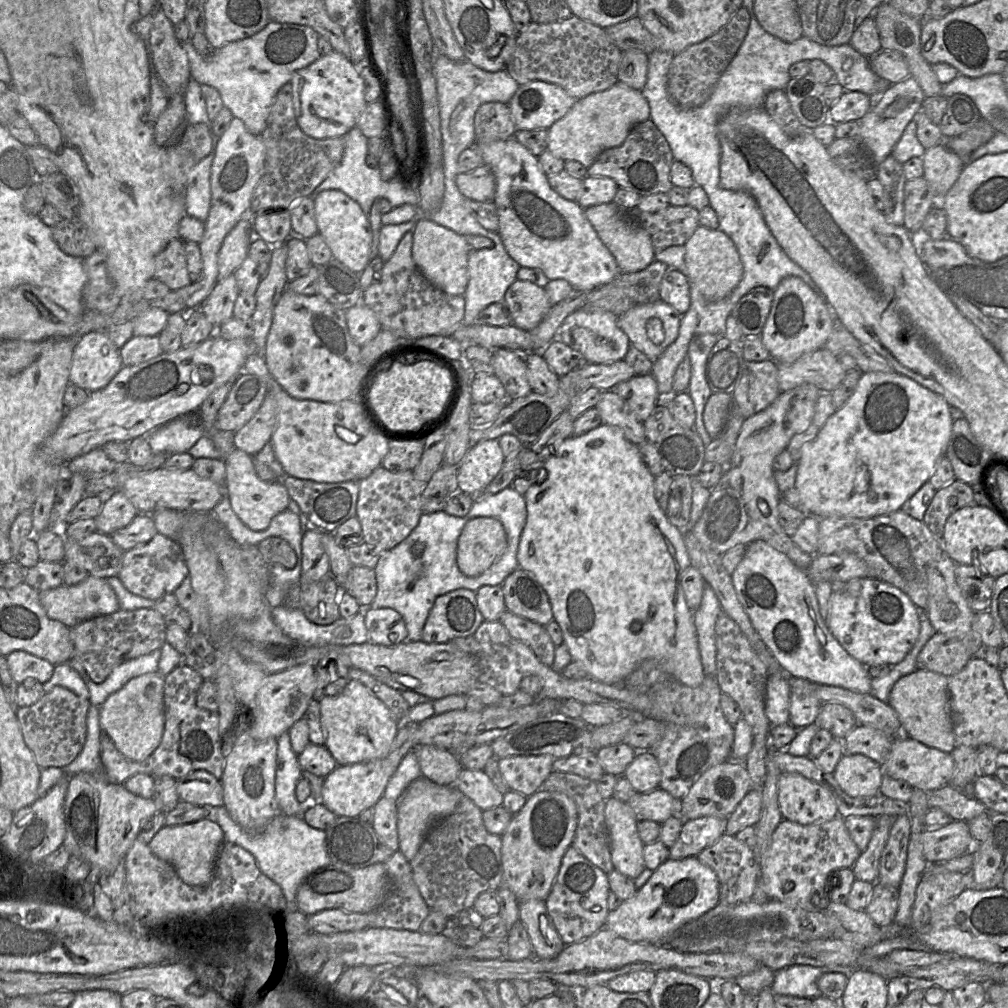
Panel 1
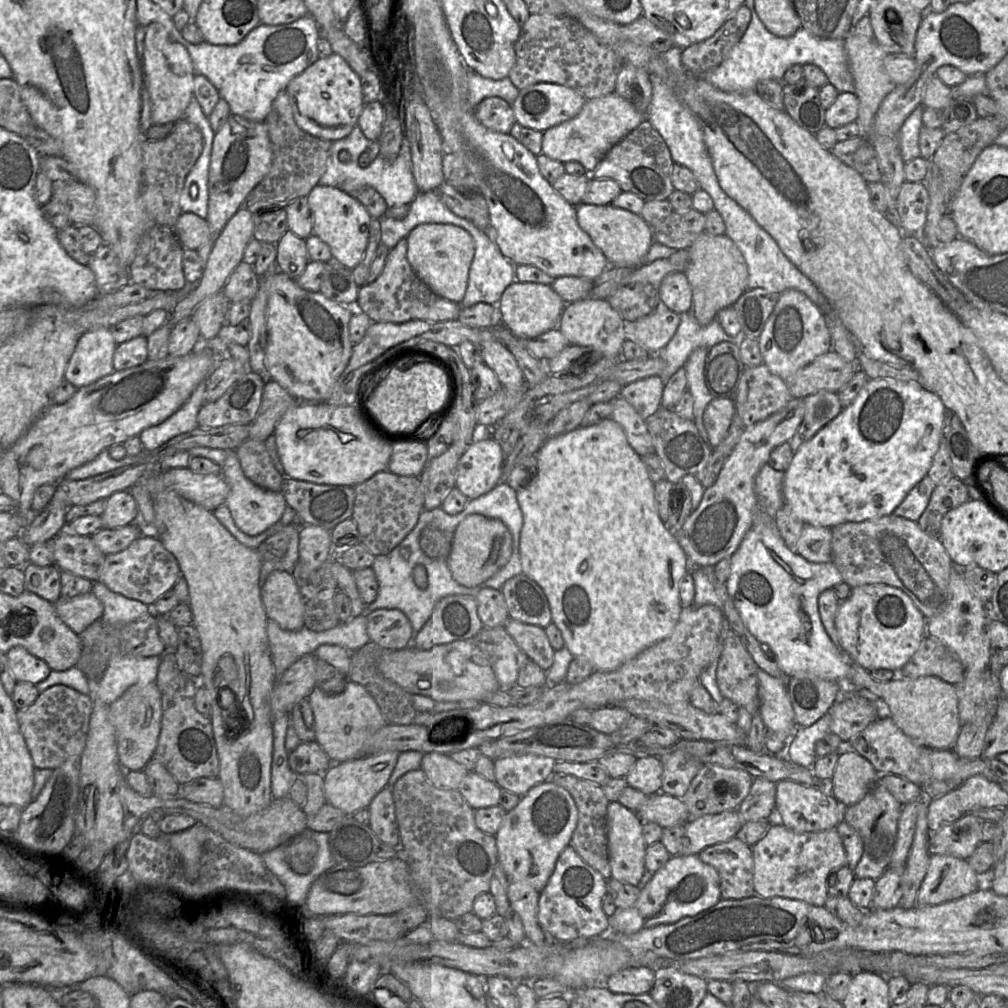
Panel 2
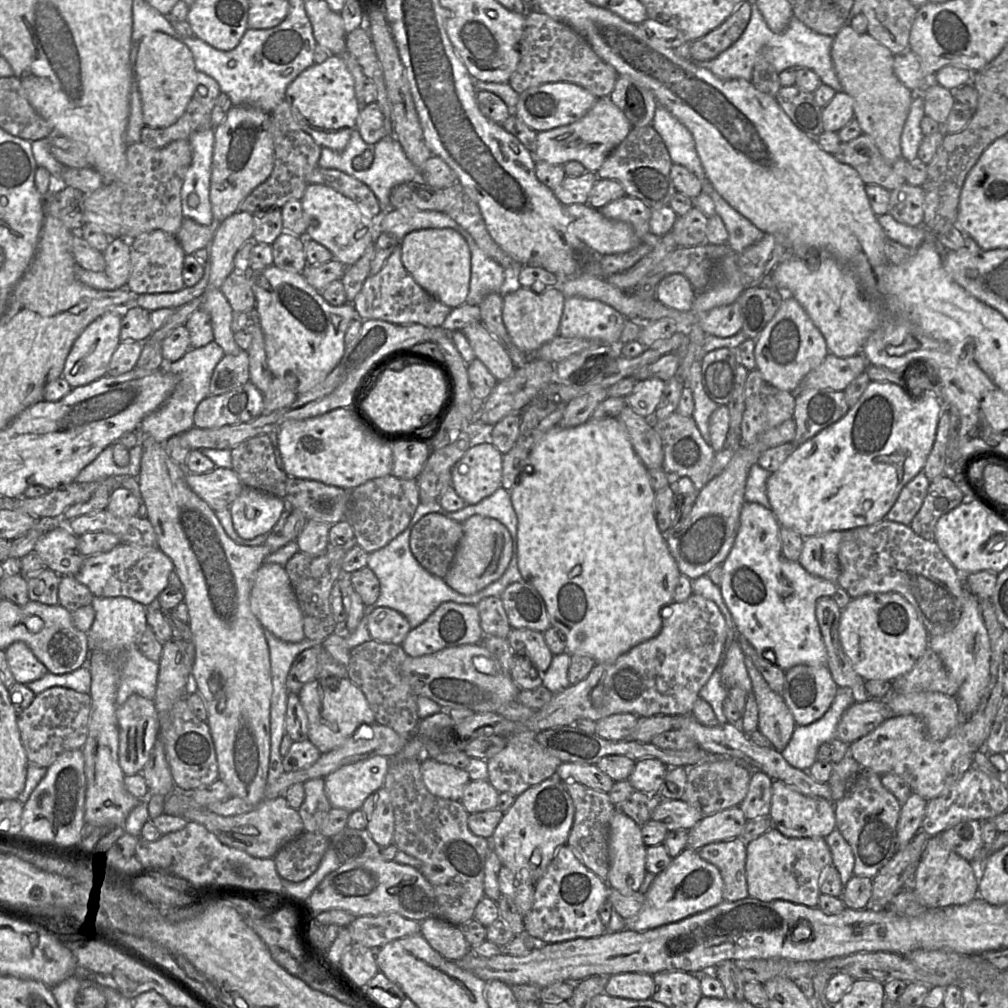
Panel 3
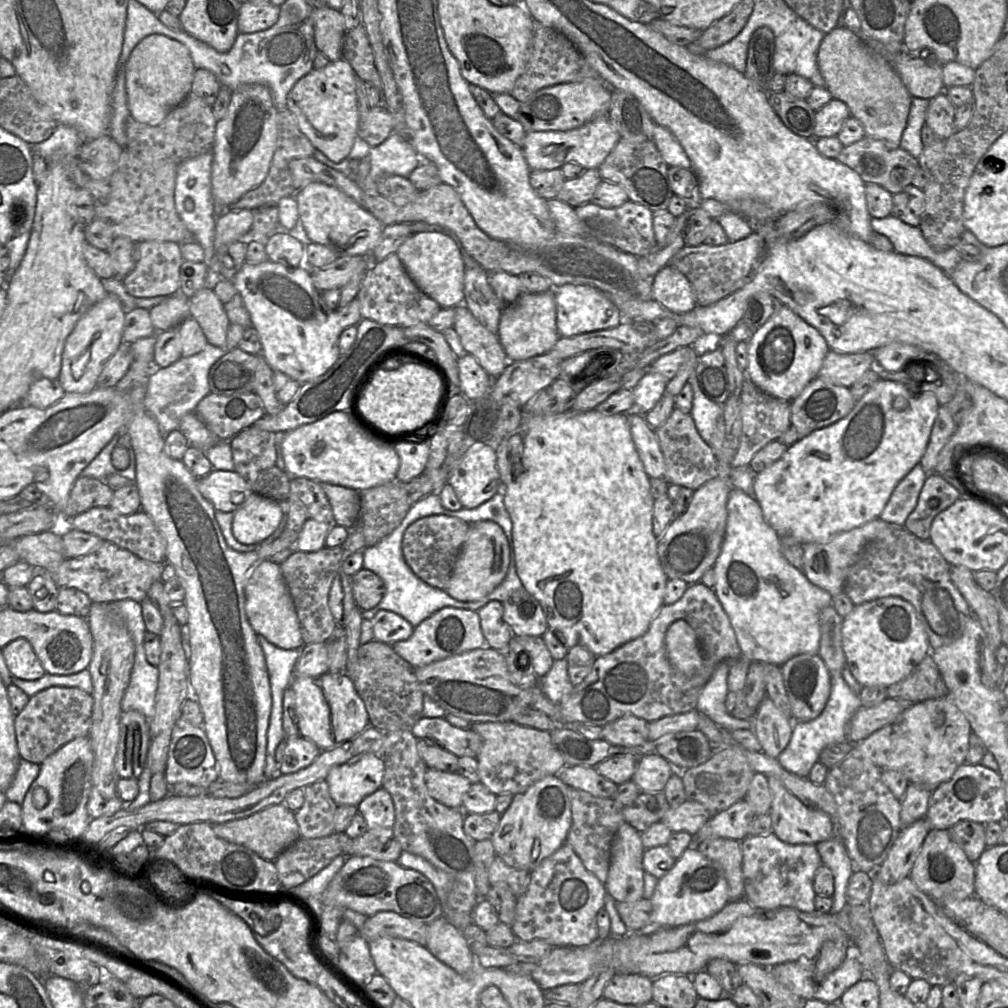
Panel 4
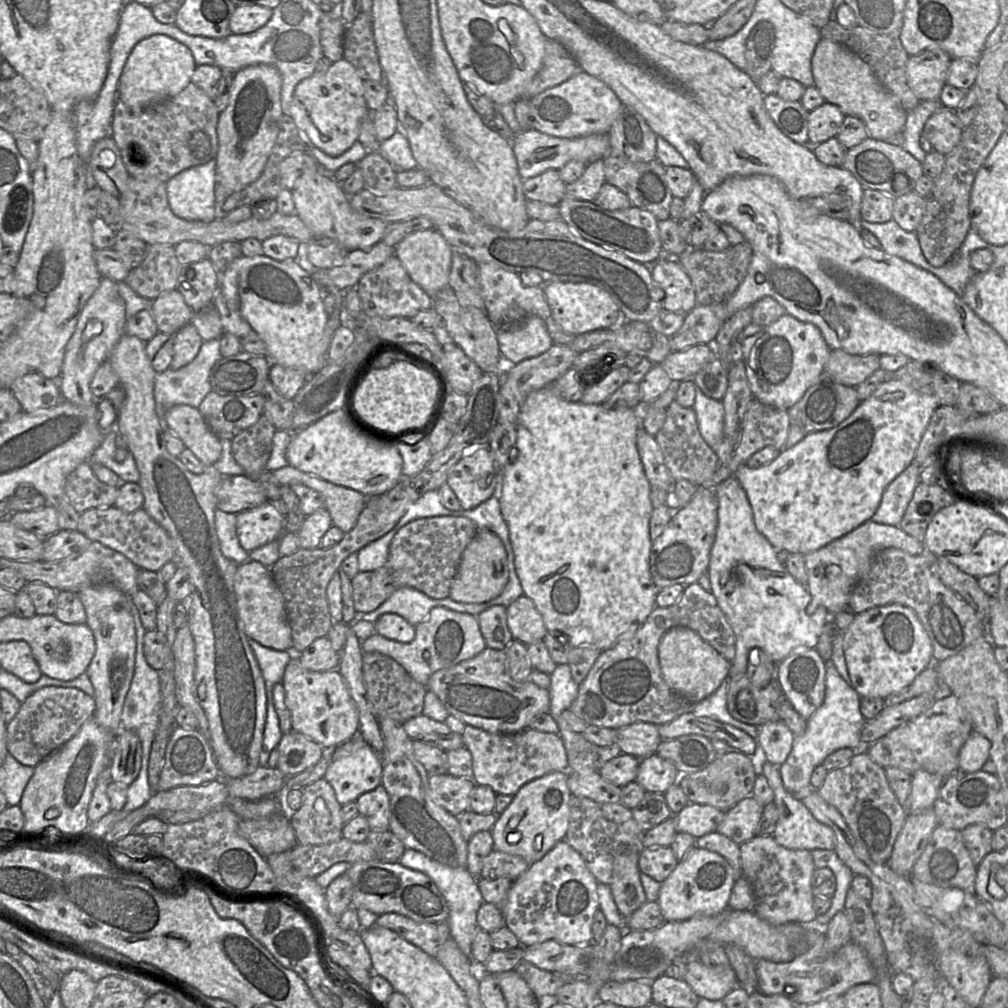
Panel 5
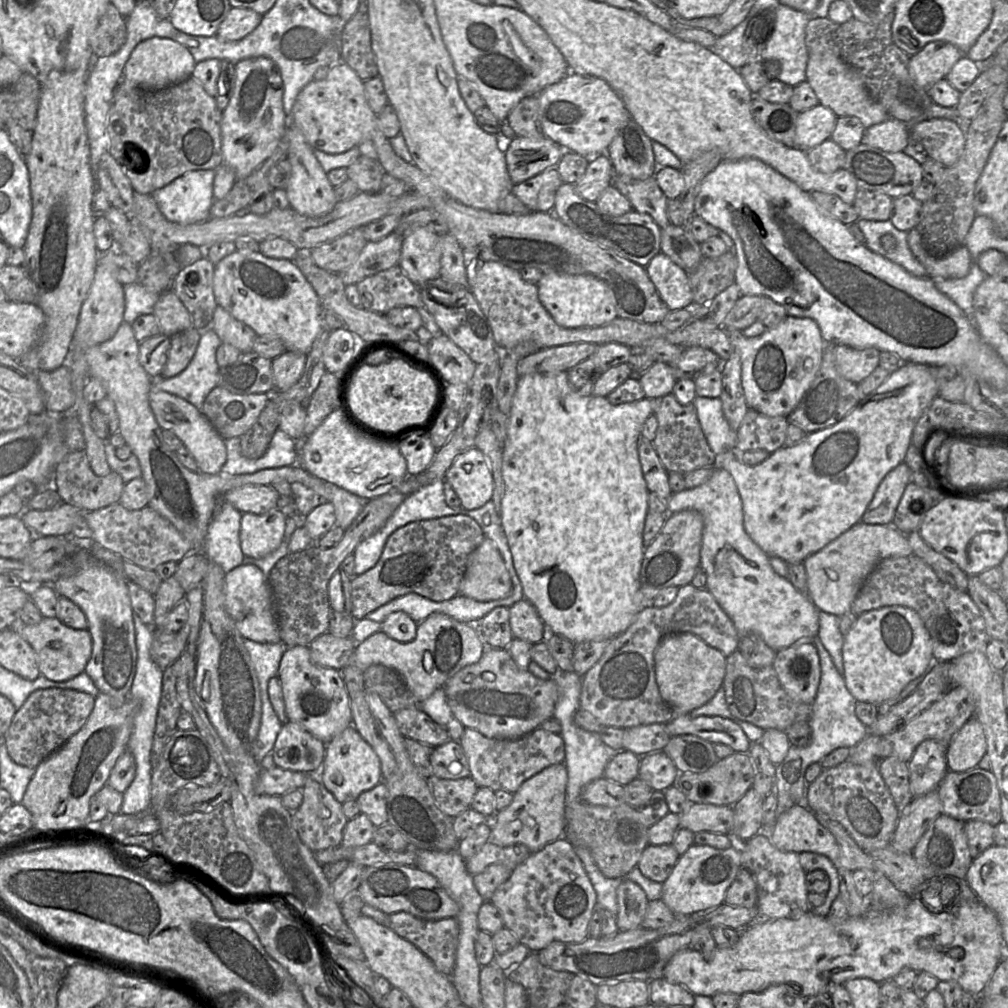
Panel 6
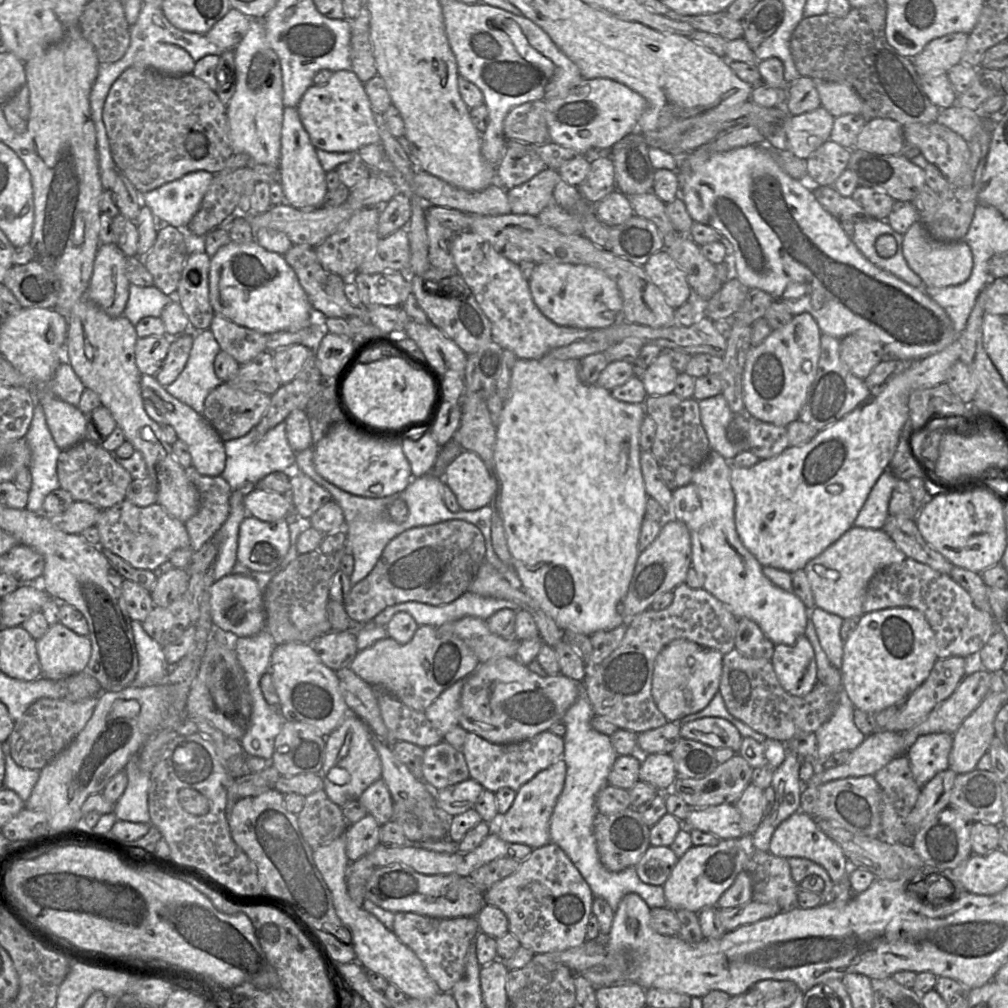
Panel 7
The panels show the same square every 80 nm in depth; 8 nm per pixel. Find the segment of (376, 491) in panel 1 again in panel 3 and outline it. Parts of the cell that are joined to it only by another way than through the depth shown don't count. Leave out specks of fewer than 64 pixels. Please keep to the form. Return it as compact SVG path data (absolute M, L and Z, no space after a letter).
M392 474L370 480L350 492L346 520L353 528L354 543L367 553L377 551L402 533L420 504L416 480L400 479Z

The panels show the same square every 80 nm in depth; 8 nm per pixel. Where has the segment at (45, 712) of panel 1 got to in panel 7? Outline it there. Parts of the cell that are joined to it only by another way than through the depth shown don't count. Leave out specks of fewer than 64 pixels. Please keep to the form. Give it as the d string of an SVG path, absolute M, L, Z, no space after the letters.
M97 697L79 702L65 698L40 698L35 701L14 722L13 730L7 738L13 760L21 767L41 770L83 730L93 715L96 704Z

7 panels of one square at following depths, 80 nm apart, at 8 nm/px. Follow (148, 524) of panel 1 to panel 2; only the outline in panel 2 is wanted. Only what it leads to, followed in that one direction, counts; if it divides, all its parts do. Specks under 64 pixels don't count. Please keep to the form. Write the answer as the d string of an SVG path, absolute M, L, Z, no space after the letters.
M136 521L120 528L102 528L91 535L91 538L105 555L110 555L125 550L141 535L142 524Z

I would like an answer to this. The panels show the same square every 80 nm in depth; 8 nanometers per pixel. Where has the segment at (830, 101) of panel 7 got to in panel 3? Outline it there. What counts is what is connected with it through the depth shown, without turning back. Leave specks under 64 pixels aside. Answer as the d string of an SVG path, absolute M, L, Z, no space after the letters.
M846 23L834 36L831 58L842 91L853 98L854 118L888 162L902 157L901 134L909 114L913 93L894 73L894 54L868 33L857 33Z

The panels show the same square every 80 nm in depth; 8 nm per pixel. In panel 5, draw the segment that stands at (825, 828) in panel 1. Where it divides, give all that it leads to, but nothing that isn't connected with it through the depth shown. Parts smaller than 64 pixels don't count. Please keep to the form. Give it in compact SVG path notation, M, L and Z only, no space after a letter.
M757 834L740 845L740 859L742 873L750 882L754 892L753 911L760 919L772 925L789 922L810 924L815 920L817 913L813 906L811 879L816 867L810 850L788 849L779 845L773 835Z

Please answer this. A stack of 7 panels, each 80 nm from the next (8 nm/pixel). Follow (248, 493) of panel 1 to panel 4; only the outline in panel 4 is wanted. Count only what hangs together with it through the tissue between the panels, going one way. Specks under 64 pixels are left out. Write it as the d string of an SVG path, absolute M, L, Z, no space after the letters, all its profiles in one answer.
M253 493L233 513L232 529L235 539L242 544L253 545L272 535L283 518L280 502Z

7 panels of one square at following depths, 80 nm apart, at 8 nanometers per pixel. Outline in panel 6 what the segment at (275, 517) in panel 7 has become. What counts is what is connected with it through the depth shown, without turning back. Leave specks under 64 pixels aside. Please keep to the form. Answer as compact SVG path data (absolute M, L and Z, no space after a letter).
M246 485L226 492L221 501L232 504L241 513L264 514L278 507L279 494L271 485Z

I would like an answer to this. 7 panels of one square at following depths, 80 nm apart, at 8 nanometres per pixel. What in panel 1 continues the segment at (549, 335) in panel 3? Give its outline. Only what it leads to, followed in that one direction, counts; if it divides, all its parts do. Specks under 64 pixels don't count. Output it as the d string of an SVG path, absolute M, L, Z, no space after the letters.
M515 280L507 289L502 301L510 315L511 324L530 332L536 328L551 308L544 288L529 281Z

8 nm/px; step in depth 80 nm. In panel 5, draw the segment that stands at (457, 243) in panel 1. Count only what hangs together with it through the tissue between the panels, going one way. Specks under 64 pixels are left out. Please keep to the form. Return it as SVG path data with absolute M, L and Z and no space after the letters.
M436 229L421 230L406 236L395 247L394 255L412 281L432 299L441 289L449 285L452 247Z

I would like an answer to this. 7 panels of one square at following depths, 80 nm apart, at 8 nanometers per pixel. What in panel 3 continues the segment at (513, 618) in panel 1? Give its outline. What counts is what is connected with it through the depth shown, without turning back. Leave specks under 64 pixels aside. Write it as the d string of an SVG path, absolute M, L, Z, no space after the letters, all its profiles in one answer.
M512 628L507 639L516 655L528 657L541 673L550 667L553 654L542 632Z

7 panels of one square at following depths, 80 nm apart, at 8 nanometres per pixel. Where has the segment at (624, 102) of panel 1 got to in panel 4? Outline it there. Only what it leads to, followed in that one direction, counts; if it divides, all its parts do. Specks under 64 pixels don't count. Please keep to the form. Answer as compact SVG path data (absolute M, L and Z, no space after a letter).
M604 114L568 131L529 131L521 148L531 171L560 169L567 163L576 163L587 170L598 169L619 140L619 132L608 114Z

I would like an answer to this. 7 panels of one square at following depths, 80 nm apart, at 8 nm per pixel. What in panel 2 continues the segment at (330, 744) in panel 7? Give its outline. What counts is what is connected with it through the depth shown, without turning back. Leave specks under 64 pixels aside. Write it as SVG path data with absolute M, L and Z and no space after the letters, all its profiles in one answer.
M388 751L361 757L342 763L333 763L323 774L326 802L342 810L348 816L368 808L373 798L387 786L401 752Z

